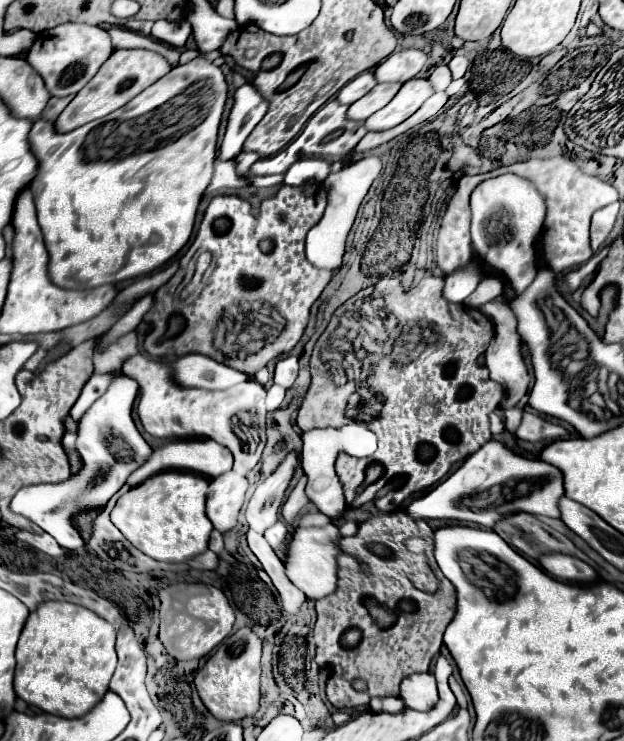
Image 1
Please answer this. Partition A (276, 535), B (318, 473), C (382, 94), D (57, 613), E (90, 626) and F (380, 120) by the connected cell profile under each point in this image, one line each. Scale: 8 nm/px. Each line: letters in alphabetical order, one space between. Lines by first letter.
A
B
C
D E
F

